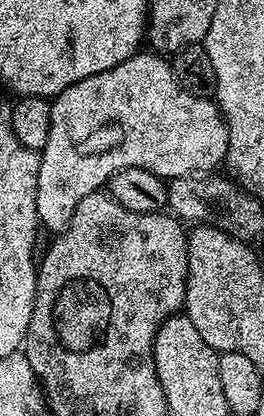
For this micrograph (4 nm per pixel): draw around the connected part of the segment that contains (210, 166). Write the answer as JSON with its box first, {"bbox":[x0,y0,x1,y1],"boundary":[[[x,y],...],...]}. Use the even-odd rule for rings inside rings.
{"bbox":[36,50,228,234],"boundary":[[[148,50],[137,51],[136,55],[126,58],[118,66],[110,70],[102,70],[102,74],[94,74],[85,80],[74,82],[66,90],[62,90],[52,100],[52,121],[50,122],[50,138],[46,138],[44,151],[39,153],[40,165],[38,166],[38,198],[36,199],[36,209],[40,219],[40,227],[46,233],[59,234],[63,232],[64,227],[70,222],[78,202],[86,198],[86,194],[99,192],[107,185],[108,179],[118,170],[123,168],[141,168],[150,170],[154,174],[171,178],[174,176],[195,176],[197,174],[208,174],[225,163],[228,155],[228,127],[224,121],[224,116],[220,113],[219,107],[207,96],[195,96],[190,94],[178,82],[176,75],[172,73],[171,63],[163,55],[153,54]]]}

